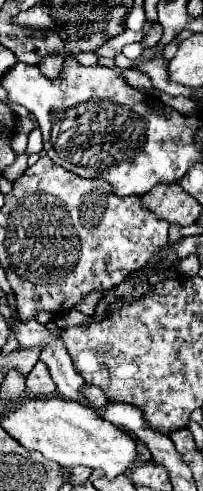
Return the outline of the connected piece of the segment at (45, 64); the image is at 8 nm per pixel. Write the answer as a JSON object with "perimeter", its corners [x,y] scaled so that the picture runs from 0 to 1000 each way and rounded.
{"perimeter":[[[236,112],[236,120],[207,120],[197,128],[187,128],[187,136],[197,136],[197,145],[207,145],[207,153],[227,153],[236,161],[276,161],[296,149],[305,149],[305,128],[315,128],[315,120],[286,112],[286,116],[256,116],[256,112]]]}

